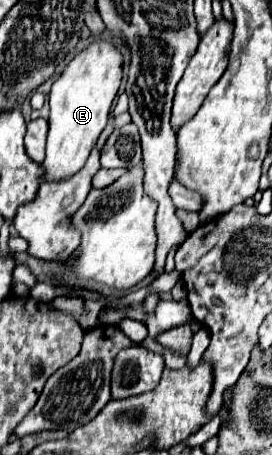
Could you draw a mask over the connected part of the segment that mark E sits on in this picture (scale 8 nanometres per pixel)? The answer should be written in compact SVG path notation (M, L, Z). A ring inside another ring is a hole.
M95 41L77 53L49 93L49 137L47 137L47 157L41 163L45 167L43 181L59 181L75 175L87 161L89 151L97 143L97 137L107 125L113 99L119 91L123 77L123 55L111 41Z

